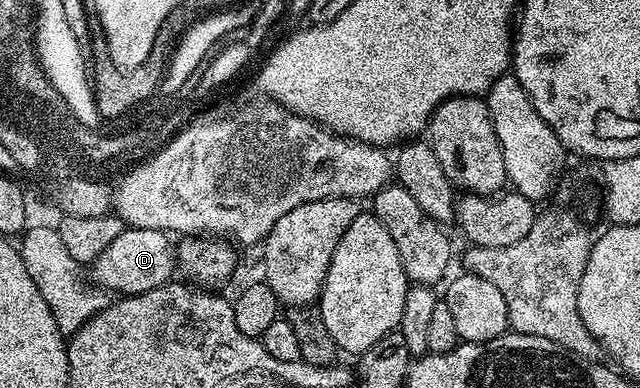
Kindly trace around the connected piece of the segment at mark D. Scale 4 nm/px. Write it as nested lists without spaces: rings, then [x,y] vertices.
[[[126,226],[125,231],[119,233],[119,237],[115,237],[115,241],[111,241],[111,245],[107,245],[107,249],[103,249],[103,253],[99,253],[97,260],[92,263],[91,271],[94,275],[92,278],[106,292],[118,291],[116,294],[121,297],[147,293],[147,289],[155,289],[159,285],[170,282],[174,278],[175,243],[172,243],[169,239],[172,238],[159,229],[139,229],[138,227]]]

